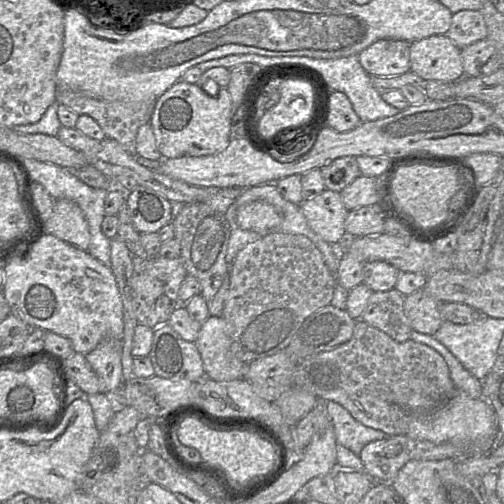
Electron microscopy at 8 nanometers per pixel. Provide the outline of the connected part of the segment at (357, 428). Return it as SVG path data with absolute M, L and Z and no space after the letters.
M334 401L322 402L333 423L337 443L359 455L365 445L388 435L358 422L350 412Z

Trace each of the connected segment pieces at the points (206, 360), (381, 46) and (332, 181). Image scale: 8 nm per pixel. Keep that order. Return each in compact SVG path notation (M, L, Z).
M209 316L201 324L195 344L203 361L205 377L225 382L245 376L249 364L233 355L229 326L222 316Z
M381 39L359 55L362 67L371 76L398 76L410 71L410 44L404 40Z
M357 157L337 158L320 169L327 190L341 192L362 175Z

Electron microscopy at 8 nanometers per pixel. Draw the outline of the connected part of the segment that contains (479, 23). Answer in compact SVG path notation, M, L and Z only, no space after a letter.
M459 11L452 16L450 29L445 34L460 49L487 38L487 26L480 11Z

